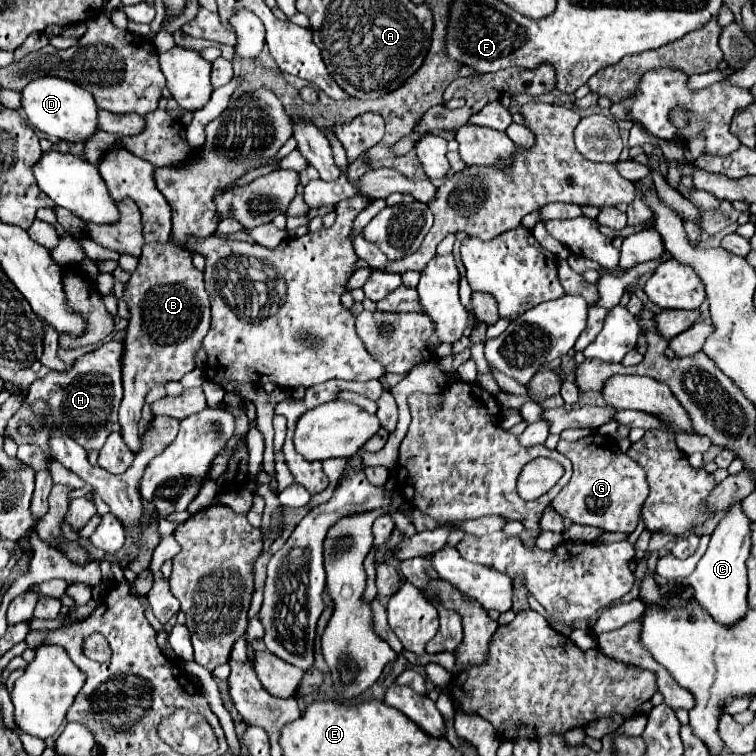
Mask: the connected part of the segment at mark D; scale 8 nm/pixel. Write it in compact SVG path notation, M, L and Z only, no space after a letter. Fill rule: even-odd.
M37 78L23 88L23 110L41 132L65 142L87 142L97 132L97 106L91 92L63 78Z

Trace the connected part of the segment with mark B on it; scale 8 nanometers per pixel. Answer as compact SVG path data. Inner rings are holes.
M173 242L145 244L143 254L139 258L139 266L131 274L131 280L125 284L125 302L131 306L129 308L131 320L127 326L125 354L123 354L125 396L119 408L119 424L121 424L121 436L133 454L137 454L143 446L137 426L141 420L141 406L145 402L147 392L153 386L165 386L167 382L181 380L187 372L191 372L195 368L195 362L193 362L195 352L201 348L201 342L209 330L209 322L211 322L209 294L205 292L205 286L203 286L203 272L199 272L191 260L193 256Z

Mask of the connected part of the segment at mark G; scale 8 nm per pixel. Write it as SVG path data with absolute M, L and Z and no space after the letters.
M591 434L577 442L559 440L557 452L565 454L573 462L571 482L555 496L551 506L575 524L587 524L605 532L631 534L641 518L641 506L649 494L645 470L631 460L611 436Z

